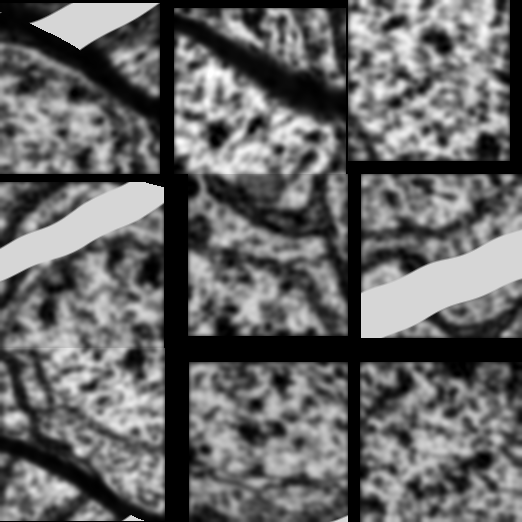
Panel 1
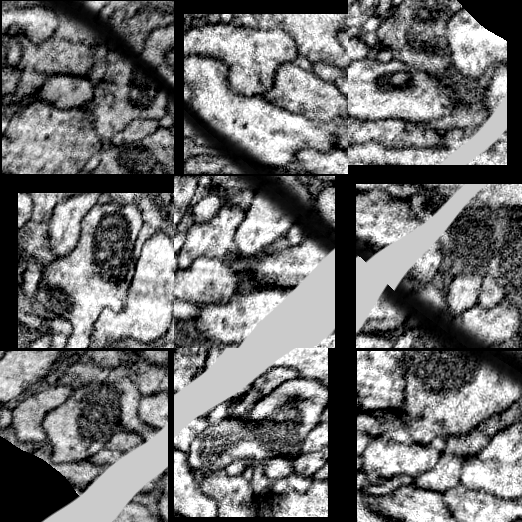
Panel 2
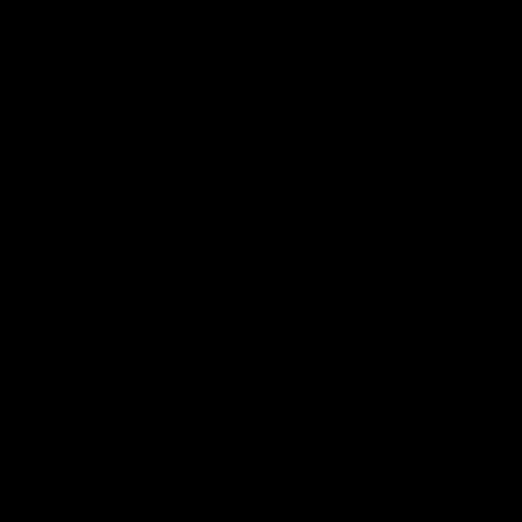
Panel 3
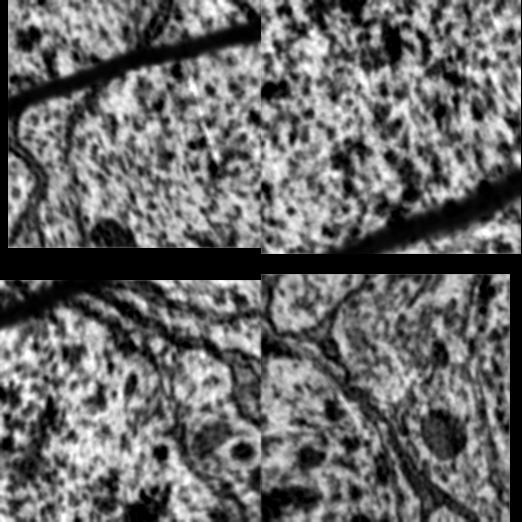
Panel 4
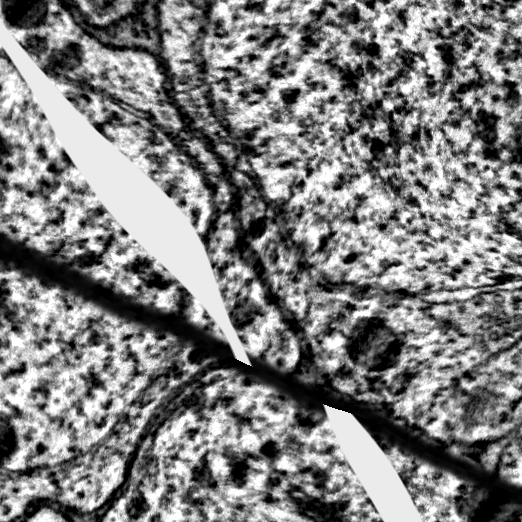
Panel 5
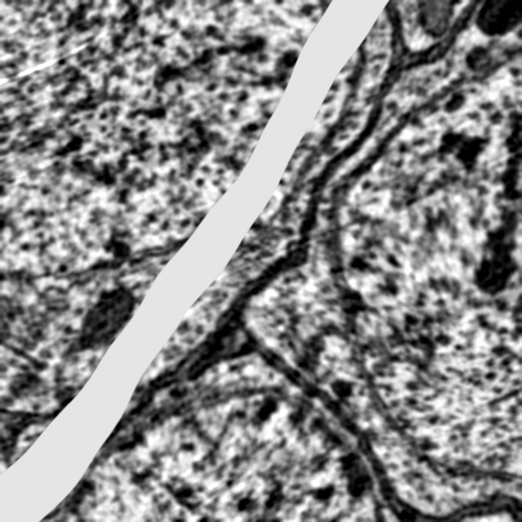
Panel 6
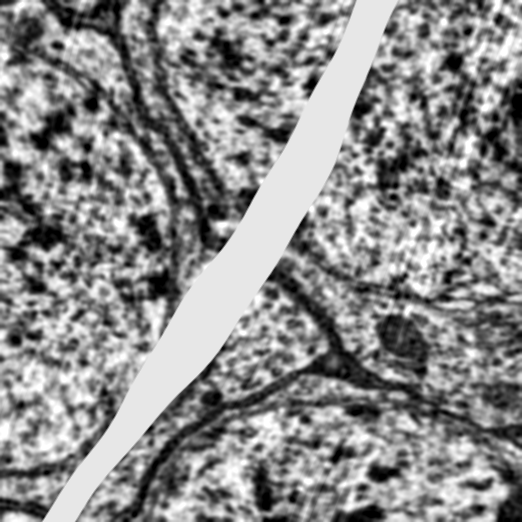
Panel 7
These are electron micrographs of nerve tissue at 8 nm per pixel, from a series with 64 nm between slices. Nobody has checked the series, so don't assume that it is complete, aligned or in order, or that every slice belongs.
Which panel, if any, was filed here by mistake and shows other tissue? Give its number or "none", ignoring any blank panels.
2

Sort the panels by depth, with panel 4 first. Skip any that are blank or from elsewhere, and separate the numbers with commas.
4, 5, 7, 6, 1

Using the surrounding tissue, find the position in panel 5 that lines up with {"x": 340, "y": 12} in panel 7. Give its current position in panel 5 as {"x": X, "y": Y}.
{"x": 374, "y": 1}

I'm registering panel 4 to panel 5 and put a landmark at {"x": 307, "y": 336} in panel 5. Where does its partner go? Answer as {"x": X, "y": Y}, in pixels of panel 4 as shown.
{"x": 455, "y": 499}

